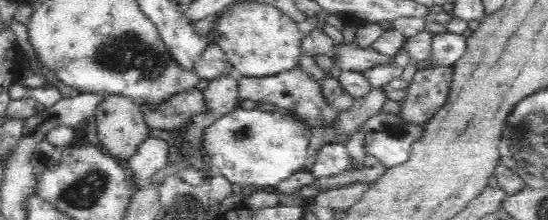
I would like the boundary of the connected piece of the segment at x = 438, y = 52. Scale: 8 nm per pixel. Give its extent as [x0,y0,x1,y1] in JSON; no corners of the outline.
[429,31,466,67]

